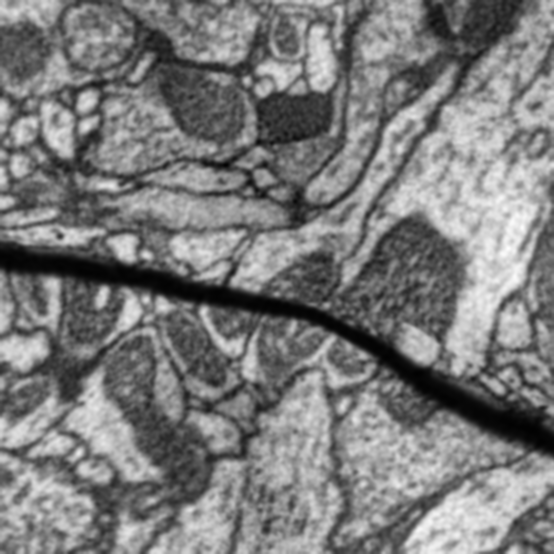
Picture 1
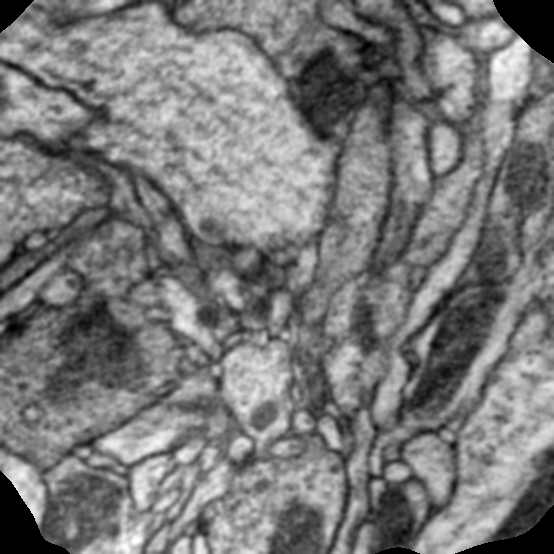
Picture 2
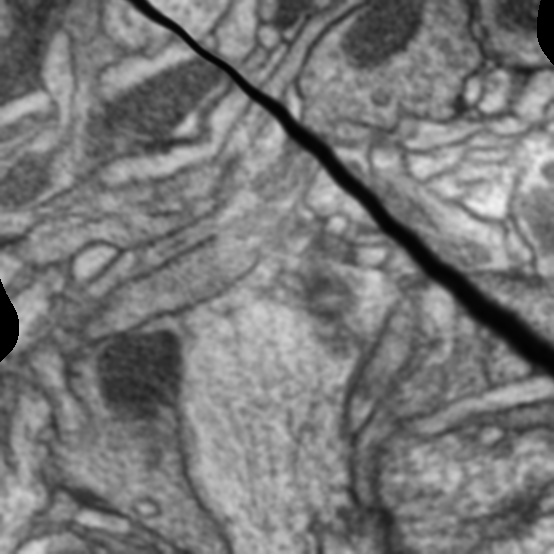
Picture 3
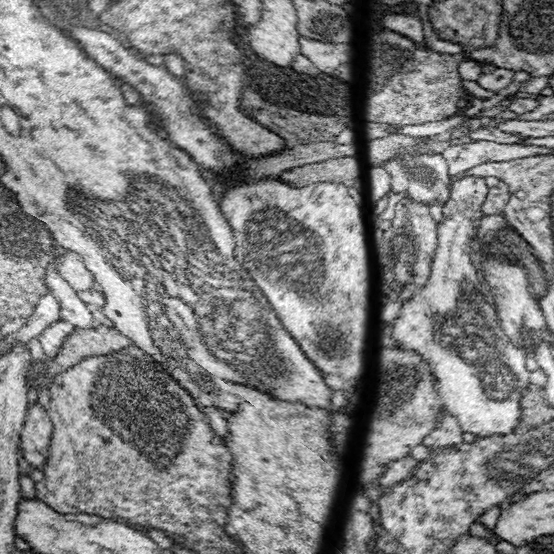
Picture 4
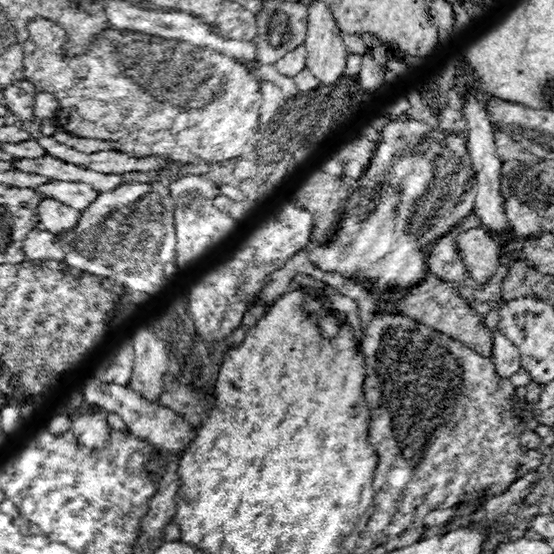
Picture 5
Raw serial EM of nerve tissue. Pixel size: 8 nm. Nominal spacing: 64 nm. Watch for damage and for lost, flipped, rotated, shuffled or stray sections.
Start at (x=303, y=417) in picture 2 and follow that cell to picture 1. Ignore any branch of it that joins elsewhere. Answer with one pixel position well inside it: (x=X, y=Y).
(x=262, y=178)

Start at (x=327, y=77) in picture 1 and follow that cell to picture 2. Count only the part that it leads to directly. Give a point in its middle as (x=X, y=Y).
(x=429, y=459)

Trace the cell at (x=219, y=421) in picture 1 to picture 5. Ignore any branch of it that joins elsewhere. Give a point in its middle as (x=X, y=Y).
(x=162, y=428)

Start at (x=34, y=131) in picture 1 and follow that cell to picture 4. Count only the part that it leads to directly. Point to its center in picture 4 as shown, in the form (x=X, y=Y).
(x=534, y=86)

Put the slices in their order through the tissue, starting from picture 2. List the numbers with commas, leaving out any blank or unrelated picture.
2, 3, 5, 4, 1

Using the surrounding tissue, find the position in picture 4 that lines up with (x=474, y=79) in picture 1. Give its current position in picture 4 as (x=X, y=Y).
(x=82, y=57)

